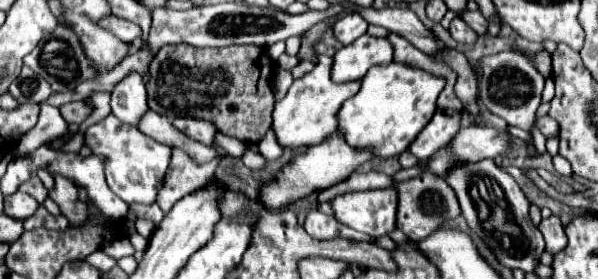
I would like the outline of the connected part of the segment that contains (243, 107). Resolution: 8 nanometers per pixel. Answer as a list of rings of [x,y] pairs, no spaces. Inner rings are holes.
[[[188,44],[162,46],[150,62],[148,106],[170,120],[192,116],[212,120],[214,126],[246,144],[258,144],[272,124],[274,96],[268,90],[272,62],[260,46],[194,48]],[[264,64],[264,82],[260,82]]]

